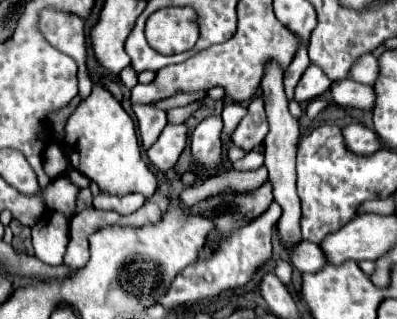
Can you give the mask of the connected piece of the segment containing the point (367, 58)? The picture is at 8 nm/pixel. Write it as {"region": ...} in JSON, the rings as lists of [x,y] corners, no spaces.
{"region":[[[371,53],[363,55],[359,61],[355,61],[349,77],[357,83],[369,83],[371,85],[377,77],[377,57]]]}

